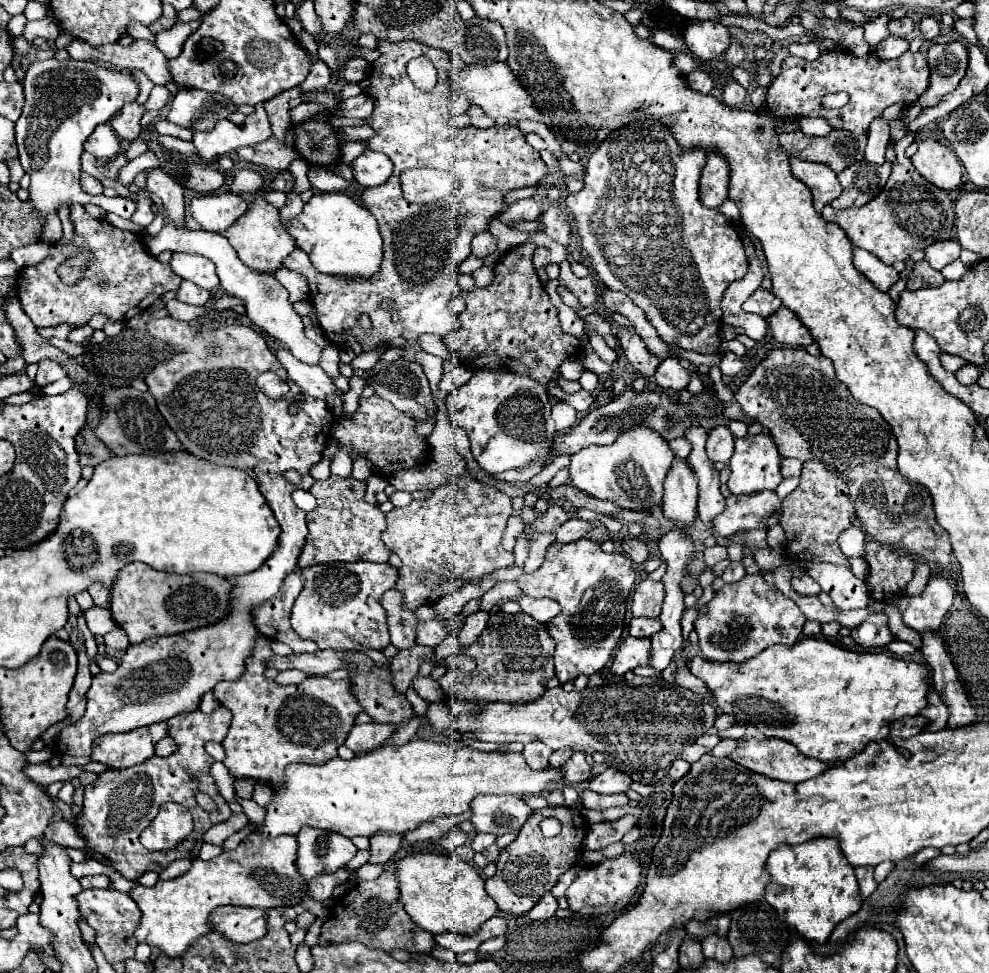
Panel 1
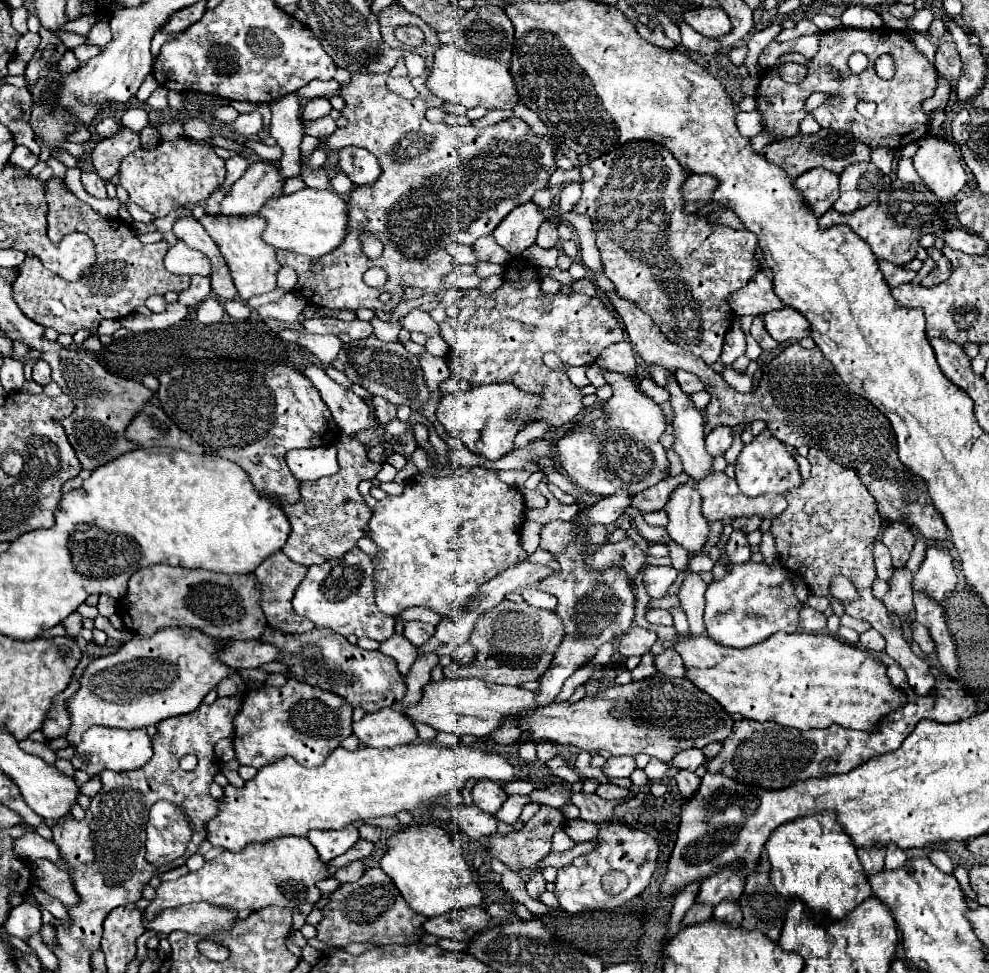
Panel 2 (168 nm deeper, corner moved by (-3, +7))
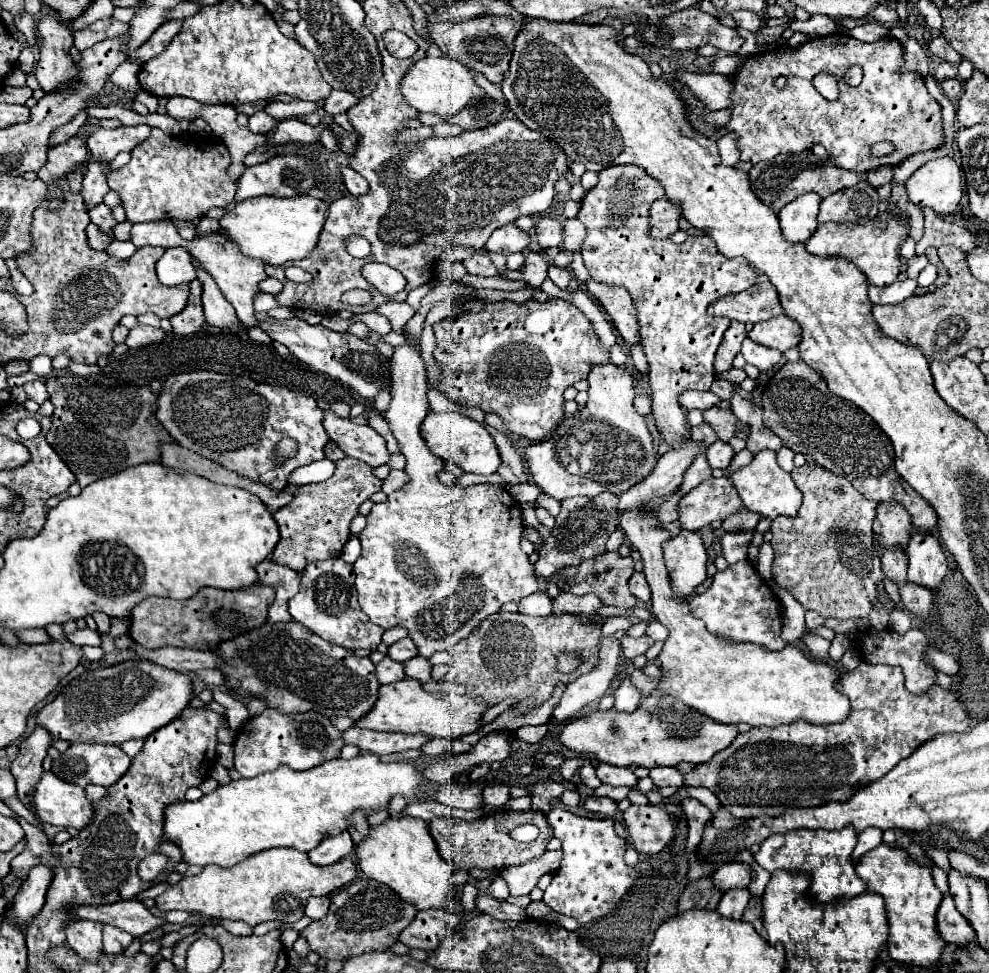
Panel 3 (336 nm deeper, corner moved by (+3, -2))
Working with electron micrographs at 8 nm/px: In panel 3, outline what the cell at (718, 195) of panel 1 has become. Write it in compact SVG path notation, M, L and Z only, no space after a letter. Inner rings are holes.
M665 197L663 199L657 199L651 205L651 211L649 211L651 237L665 239L665 237L673 235L677 231L679 217L681 217L681 211L679 211L679 207L675 207L675 203L665 201Z

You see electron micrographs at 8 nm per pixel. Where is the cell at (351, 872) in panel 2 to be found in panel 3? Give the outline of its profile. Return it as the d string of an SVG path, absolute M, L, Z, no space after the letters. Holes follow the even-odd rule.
M313 897L307 903L305 915L309 919L323 919L327 915L327 911L329 911L329 897Z

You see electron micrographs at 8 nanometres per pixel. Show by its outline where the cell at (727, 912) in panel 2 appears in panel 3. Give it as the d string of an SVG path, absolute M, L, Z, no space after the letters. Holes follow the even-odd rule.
M729 889L723 895L717 911L727 919L737 919L739 921L747 903L749 903L749 899L751 899L751 895L749 895L747 889Z

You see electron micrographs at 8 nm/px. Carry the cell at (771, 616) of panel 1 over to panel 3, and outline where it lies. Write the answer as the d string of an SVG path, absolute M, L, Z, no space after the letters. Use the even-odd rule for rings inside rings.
M739 561L729 565L723 571L717 571L713 577L713 585L689 599L691 613L705 621L711 633L727 637L731 641L747 641L757 643L769 651L779 651L785 643L779 637L783 625L783 607L775 593L767 587L767 583L759 577L755 567L749 561Z

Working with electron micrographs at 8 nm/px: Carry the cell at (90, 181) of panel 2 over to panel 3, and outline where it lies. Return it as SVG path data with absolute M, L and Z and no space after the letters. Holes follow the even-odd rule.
M101 203L101 205L93 207L89 211L89 217L91 217L91 223L95 223L99 227L99 231L103 231L107 237L113 239L113 229L115 229L117 221L115 221L115 217L113 217L113 213L111 213L111 209L107 205Z

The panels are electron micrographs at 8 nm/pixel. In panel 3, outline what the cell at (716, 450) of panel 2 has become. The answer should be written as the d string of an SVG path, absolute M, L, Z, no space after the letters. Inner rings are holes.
M717 439L713 445L707 447L705 455L707 455L707 461L709 461L709 465L711 465L713 469L717 467L717 469L723 469L723 471L725 471L725 469L729 467L735 451L731 449L729 443L723 443L721 439Z

